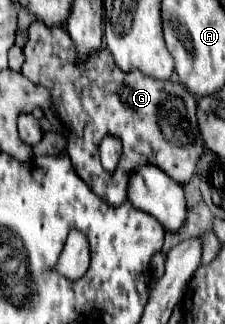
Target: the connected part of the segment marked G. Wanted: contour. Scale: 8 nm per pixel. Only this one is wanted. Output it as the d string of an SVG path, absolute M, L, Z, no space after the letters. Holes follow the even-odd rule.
M40 20L32 22L32 26L28 28L28 42L24 46L24 56L26 56L26 62L22 64L22 74L34 84L40 84L50 92L52 110L56 110L56 116L62 120L64 130L68 134L66 150L70 154L74 170L80 174L84 182L88 182L88 186L100 198L104 198L104 202L112 206L120 206L122 202L126 202L128 176L142 164L156 164L178 184L190 182L196 168L196 160L204 150L204 144L196 124L196 100L182 84L172 80L166 80L166 82L154 80L140 72L136 72L136 76L130 76L116 66L112 54L108 54L106 48L98 52L90 52L86 60L80 60L76 52L76 44L72 42L70 34L62 26L46 26ZM94 60L100 60L100 78L86 78L88 66ZM106 136L116 136L122 140L122 158L114 172L106 172L98 158L98 146Z

